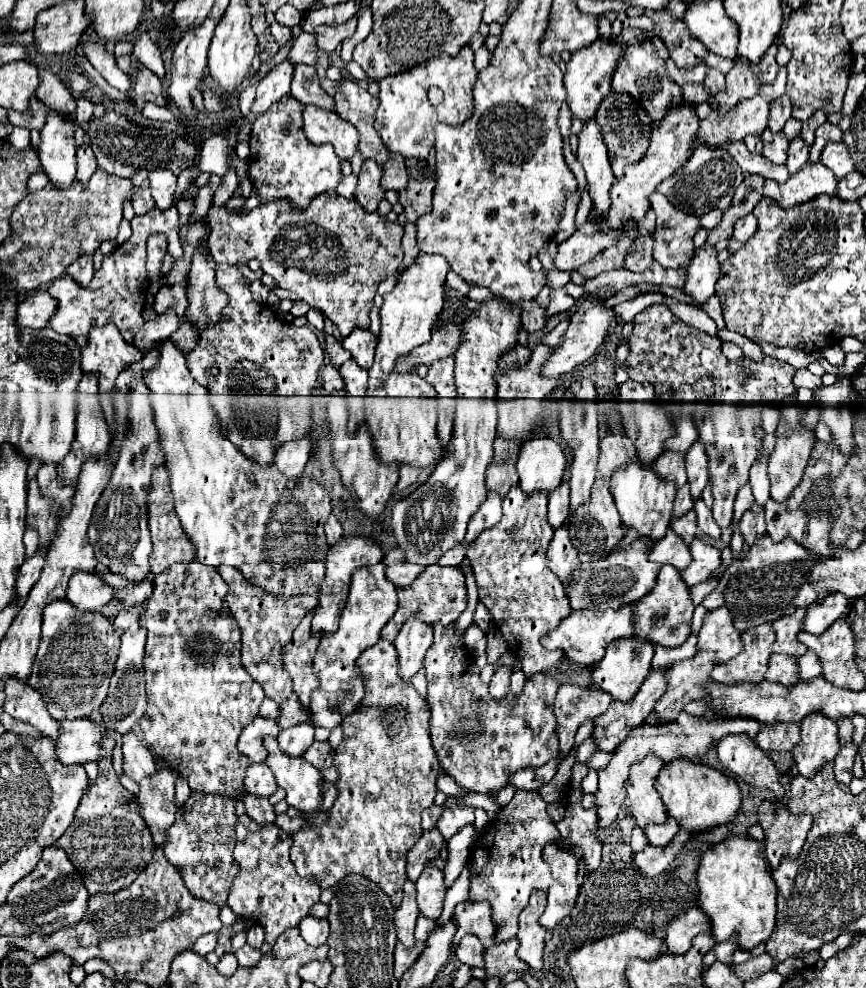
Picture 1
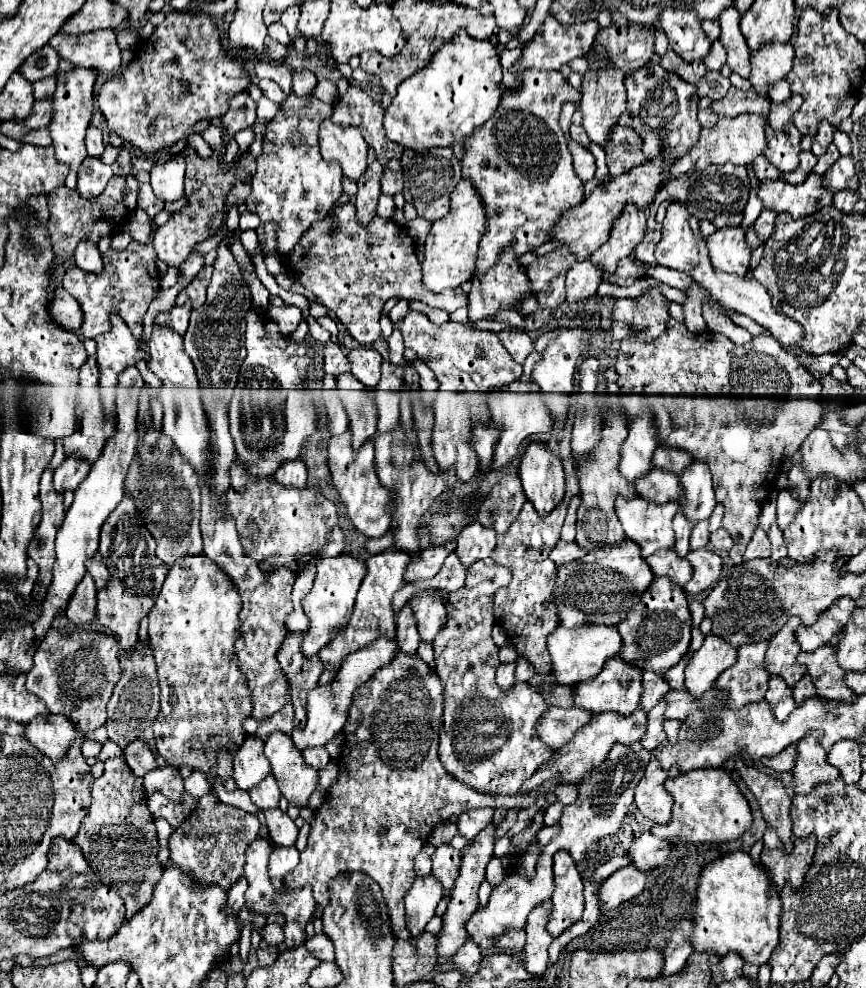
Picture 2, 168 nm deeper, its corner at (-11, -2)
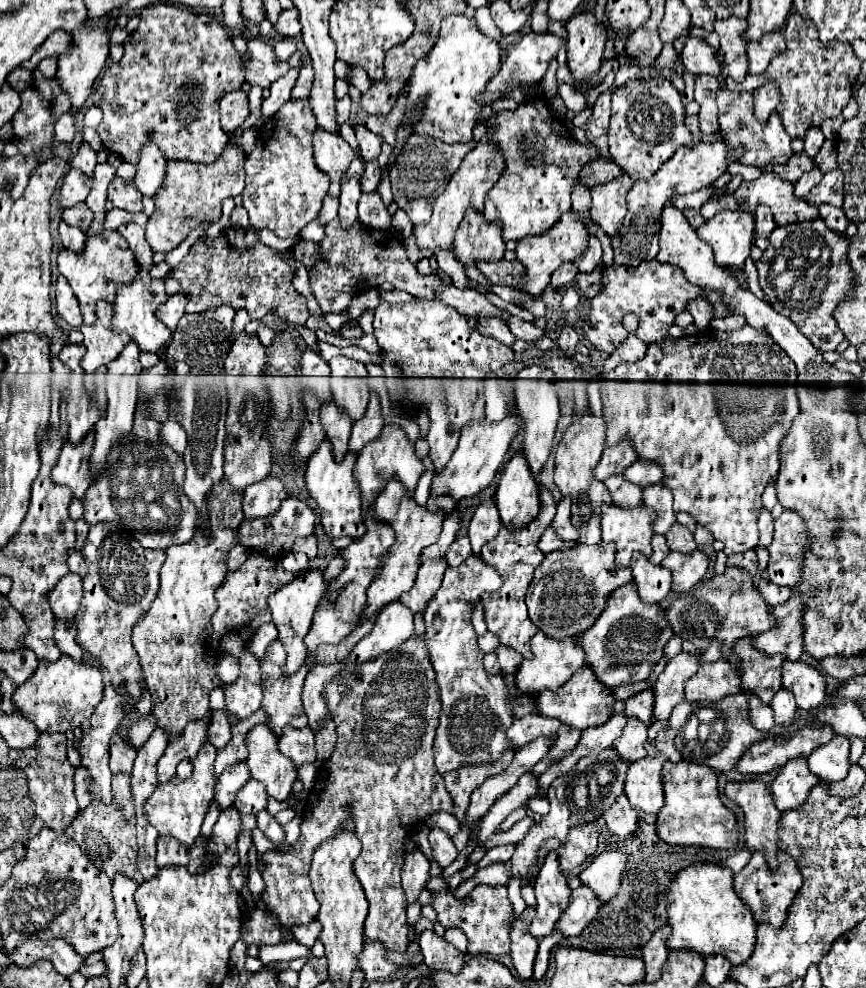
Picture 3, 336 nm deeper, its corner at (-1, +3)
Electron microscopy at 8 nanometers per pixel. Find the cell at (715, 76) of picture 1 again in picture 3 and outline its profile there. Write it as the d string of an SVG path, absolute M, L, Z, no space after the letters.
M721 87L717 93L717 107L719 107L719 131L723 133L723 137L727 137L725 141L733 147L737 147L737 145L745 147L745 153L739 159L741 163L765 167L767 163L787 163L789 161L789 157L793 153L789 133L785 131L777 113L771 113L767 123L759 123L755 119L753 94L751 92L735 93L735 91L729 91L727 87Z

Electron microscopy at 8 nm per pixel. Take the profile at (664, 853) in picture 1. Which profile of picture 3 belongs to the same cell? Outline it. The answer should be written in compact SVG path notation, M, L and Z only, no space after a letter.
M581 885L573 891L569 907L565 909L561 919L557 921L557 929L565 937L579 935L589 925L589 921L597 915L599 909L601 909L599 897L595 897L595 893L591 893L585 885Z

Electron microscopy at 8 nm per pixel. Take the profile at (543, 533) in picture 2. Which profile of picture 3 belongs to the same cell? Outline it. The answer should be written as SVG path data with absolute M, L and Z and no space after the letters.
M543 489L543 493L541 493L541 503L543 503L543 509L535 517L535 521L531 521L525 527L517 527L517 529L503 527L499 531L499 535L481 549L483 561L493 565L503 575L503 587L499 591L489 593L487 597L481 599L481 605L483 605L483 611L485 611L485 623L487 623L489 631L499 637L501 645L513 647L525 659L533 657L533 653L529 649L529 639L539 631L537 625L529 619L527 605L525 605L525 593L527 593L527 589L531 585L533 571L541 565L541 561L545 557L539 551L537 541L539 541L539 537L543 535L543 531L551 525L551 521L555 517L555 501L553 501L553 497L551 497L551 493L547 489Z

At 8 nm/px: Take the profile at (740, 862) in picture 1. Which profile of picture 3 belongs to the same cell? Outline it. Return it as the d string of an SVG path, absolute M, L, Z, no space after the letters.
M693 863L685 869L681 869L671 883L669 891L669 923L673 927L671 937L667 939L669 949L689 949L697 951L703 957L707 955L725 955L731 965L741 965L751 957L753 947L755 947L755 929L757 923L753 921L751 909L739 899L739 895L733 889L733 871L729 867L723 867L719 863Z

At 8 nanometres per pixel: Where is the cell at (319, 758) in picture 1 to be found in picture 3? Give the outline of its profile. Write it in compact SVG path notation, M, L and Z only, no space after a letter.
M309 727L303 729L283 729L279 737L279 749L283 755L293 759L293 763L305 765L315 761L315 735Z

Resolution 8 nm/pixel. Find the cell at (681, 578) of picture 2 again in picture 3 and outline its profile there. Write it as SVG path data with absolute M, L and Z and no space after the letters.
M635 553L631 559L633 579L639 589L639 597L645 603L659 603L671 589L671 571L663 569L663 565L651 565L647 557Z

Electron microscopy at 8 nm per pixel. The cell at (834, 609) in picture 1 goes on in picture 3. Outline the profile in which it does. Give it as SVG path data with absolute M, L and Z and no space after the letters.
M797 593L783 605L775 605L771 611L777 617L779 627L757 635L753 639L755 647L767 655L785 653L787 659L799 661L803 653L803 601L805 597Z

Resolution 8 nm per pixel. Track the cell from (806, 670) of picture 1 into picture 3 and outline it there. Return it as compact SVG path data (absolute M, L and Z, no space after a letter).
M779 689L779 693L773 697L771 701L771 707L775 711L775 725L789 725L795 717L795 699L793 699L793 693L787 691L787 689Z

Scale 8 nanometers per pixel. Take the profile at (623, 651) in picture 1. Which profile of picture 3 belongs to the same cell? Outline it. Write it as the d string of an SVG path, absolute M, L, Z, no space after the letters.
M585 665L583 669L579 669L579 673L575 673L571 677L571 681L567 681L563 687L559 687L557 691L543 691L537 697L537 707L541 715L547 717L555 717L565 725L571 725L579 731L587 729L587 727L595 727L595 725L603 725L609 721L609 717L613 717L613 705L615 705L615 697L613 697L613 689L607 689L607 685L603 685L593 669L589 665Z

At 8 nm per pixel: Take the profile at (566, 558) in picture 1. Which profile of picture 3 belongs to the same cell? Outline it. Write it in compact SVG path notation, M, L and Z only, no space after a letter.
M551 527L543 533L543 537L541 537L541 541L539 541L539 549L541 549L543 553L551 553L551 551L557 551L557 549L569 549L569 547L573 547L573 541L563 541L563 539L559 539Z

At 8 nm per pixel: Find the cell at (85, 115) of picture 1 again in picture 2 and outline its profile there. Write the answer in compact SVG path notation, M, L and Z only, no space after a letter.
M89 126L89 130L87 130L87 156L101 158L103 150L105 150L105 146L103 146L101 130L95 126Z

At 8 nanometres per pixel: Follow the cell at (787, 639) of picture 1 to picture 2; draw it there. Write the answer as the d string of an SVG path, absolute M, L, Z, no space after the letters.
M789 618L787 624L769 640L765 654L765 668L769 676L781 676L789 688L793 688L805 674L805 670L797 666L797 654L801 652L801 648L797 646L797 640L793 640L799 624L799 618Z

